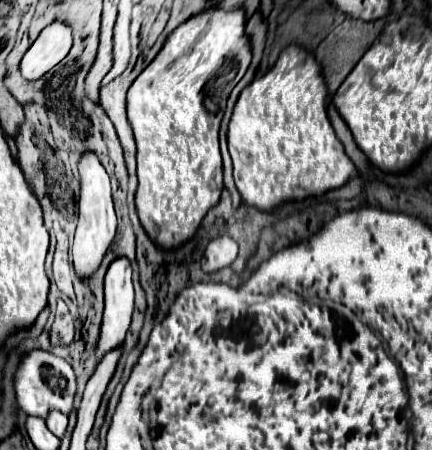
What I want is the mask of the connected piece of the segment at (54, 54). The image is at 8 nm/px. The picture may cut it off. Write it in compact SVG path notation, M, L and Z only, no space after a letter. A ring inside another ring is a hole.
M53 22L41 30L39 38L29 46L21 60L21 76L27 82L39 80L53 66L57 66L71 50L71 28Z

